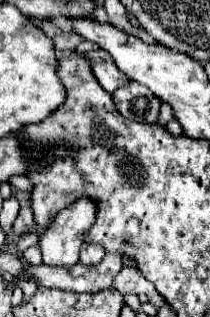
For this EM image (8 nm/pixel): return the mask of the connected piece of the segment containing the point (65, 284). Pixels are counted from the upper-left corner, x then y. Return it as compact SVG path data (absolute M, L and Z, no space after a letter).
M107 253L101 263L85 267L81 263L61 269L61 267L49 267L49 265L37 265L37 267L25 267L25 277L35 275L39 285L43 287L55 287L63 291L73 293L97 293L113 289L113 281L117 271L123 269L121 255L119 253Z

